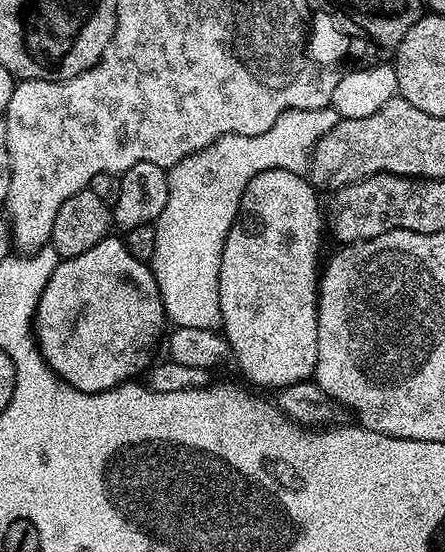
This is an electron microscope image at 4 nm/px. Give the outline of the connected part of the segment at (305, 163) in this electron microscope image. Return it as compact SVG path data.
M332 107L321 110L289 110L265 130L265 134L256 136L220 136L209 146L199 152L186 156L168 171L169 202L165 202L165 210L161 210L154 223L156 246L149 261L151 273L157 278L163 310L166 319L172 325L184 328L214 328L223 323L221 302L219 301L219 267L221 254L225 246L225 238L239 212L239 200L243 196L245 186L257 174L270 168L284 168L300 174L308 171L311 152L321 136L340 121L340 116Z

